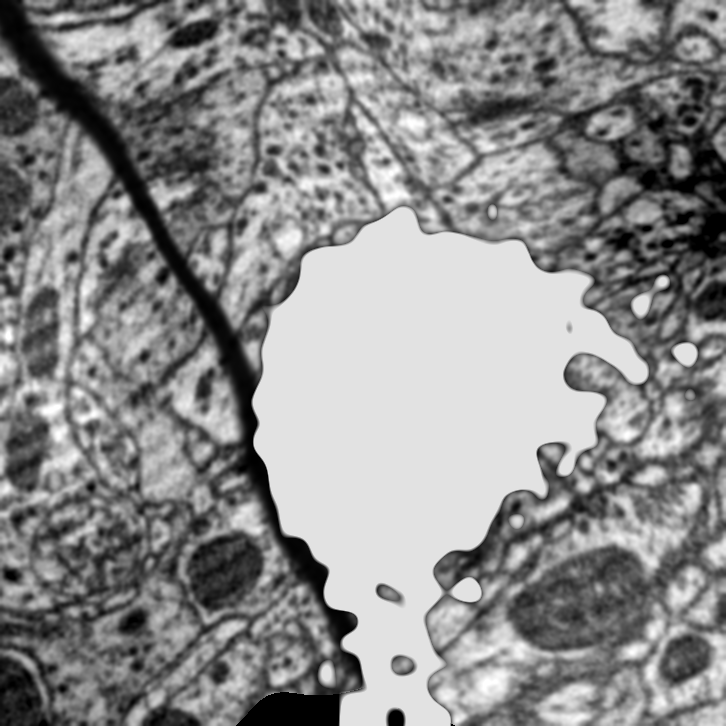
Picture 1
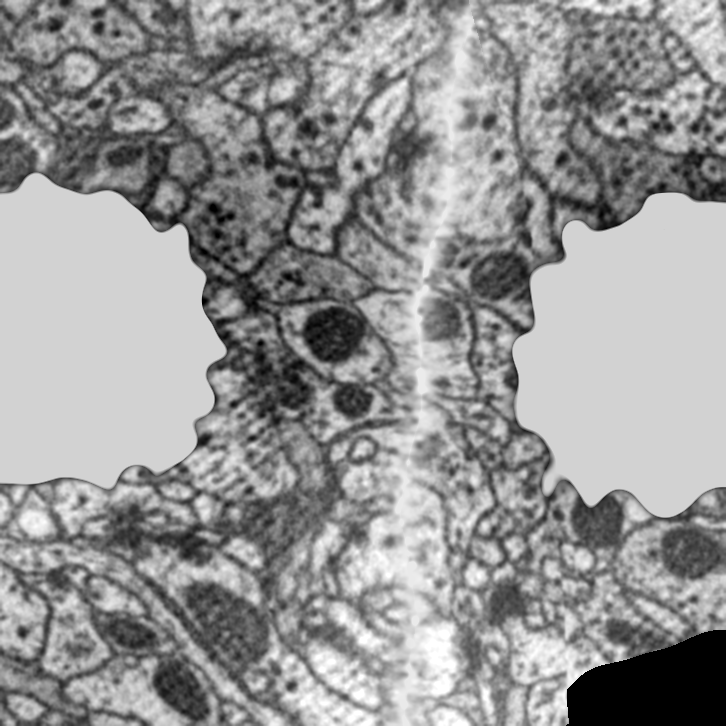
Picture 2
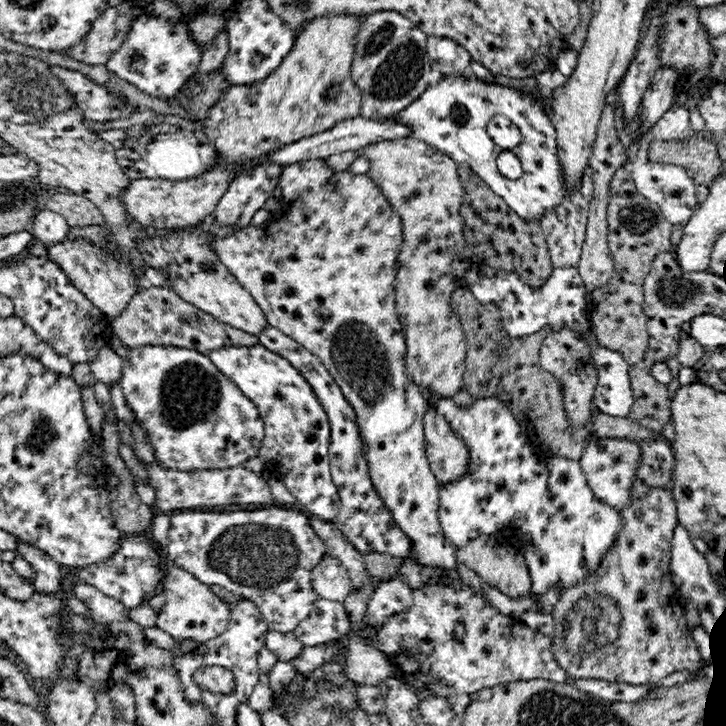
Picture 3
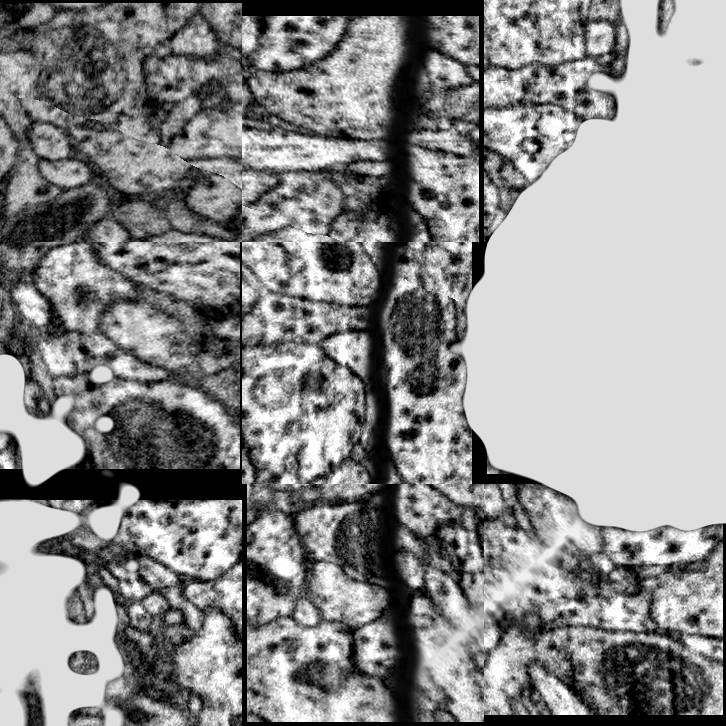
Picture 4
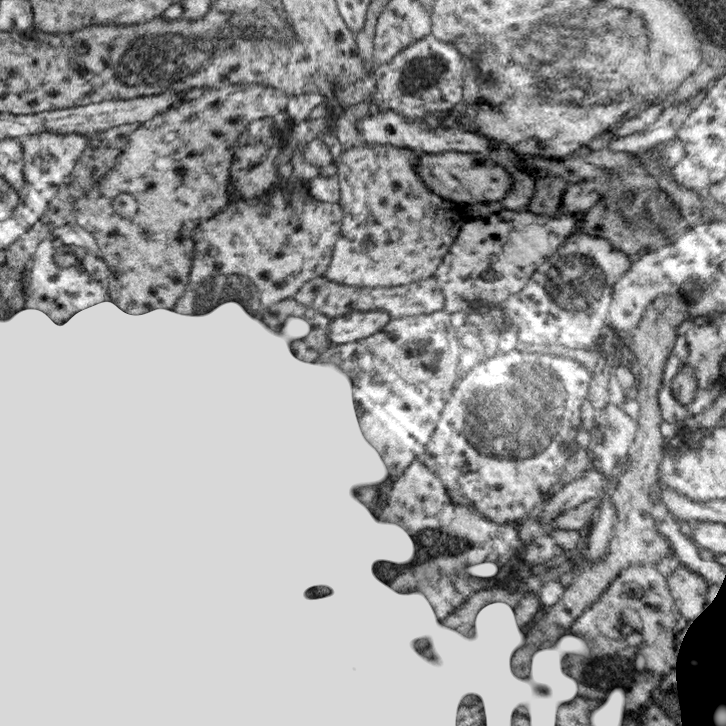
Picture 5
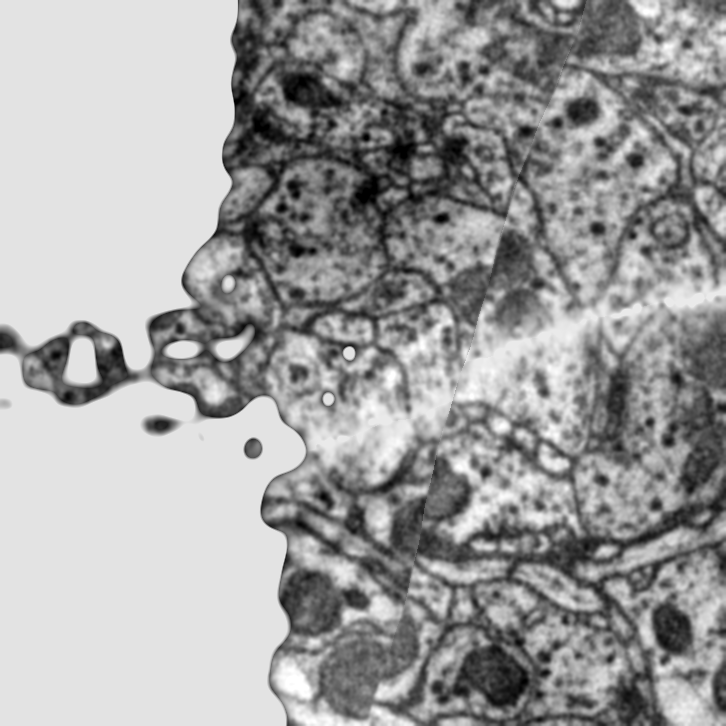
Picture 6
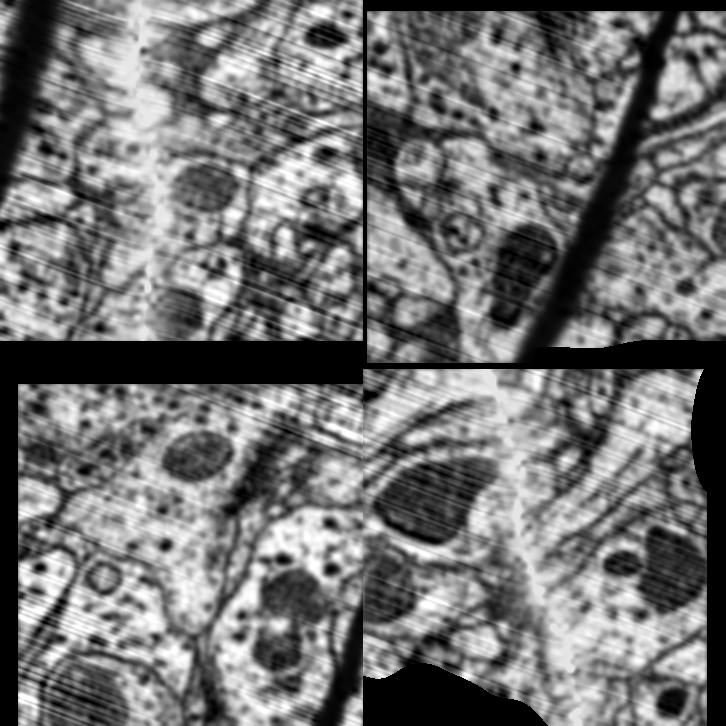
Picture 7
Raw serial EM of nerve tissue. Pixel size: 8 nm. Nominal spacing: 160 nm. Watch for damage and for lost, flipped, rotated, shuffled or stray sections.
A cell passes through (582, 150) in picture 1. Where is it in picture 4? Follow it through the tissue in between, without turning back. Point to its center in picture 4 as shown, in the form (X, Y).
(140, 216)

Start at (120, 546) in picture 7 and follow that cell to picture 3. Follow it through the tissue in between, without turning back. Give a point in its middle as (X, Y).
(427, 184)

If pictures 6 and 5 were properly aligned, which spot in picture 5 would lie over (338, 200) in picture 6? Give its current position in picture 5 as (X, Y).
(381, 192)

